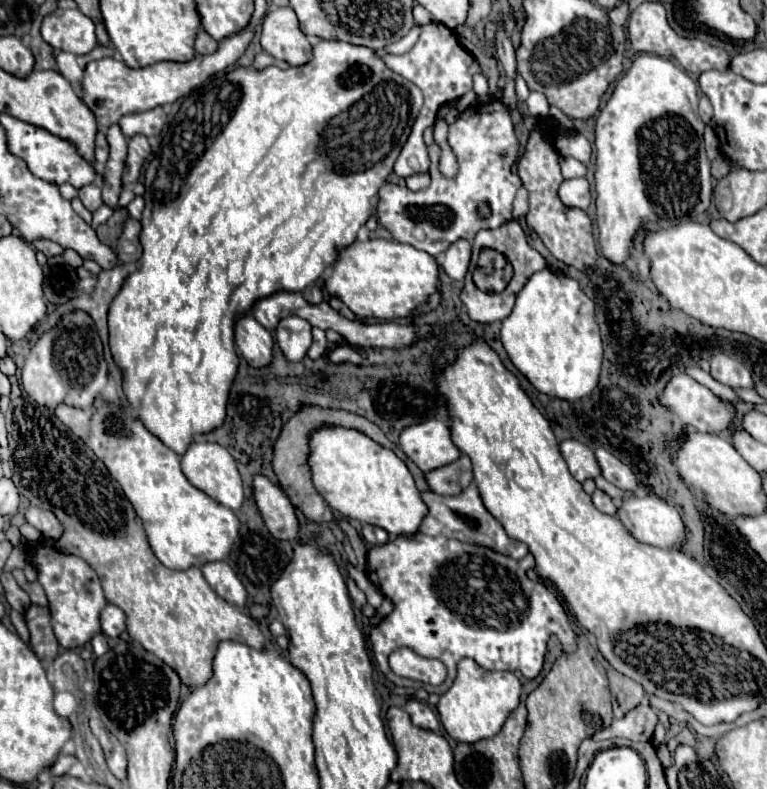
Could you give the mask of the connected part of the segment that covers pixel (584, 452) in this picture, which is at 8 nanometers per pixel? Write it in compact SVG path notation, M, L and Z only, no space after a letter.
M567 439L567 441L563 441L559 445L559 449L561 449L561 455L563 455L571 475L577 481L595 479L601 473L599 465L595 461L595 455L587 445L583 445L583 443L575 441L575 439Z

